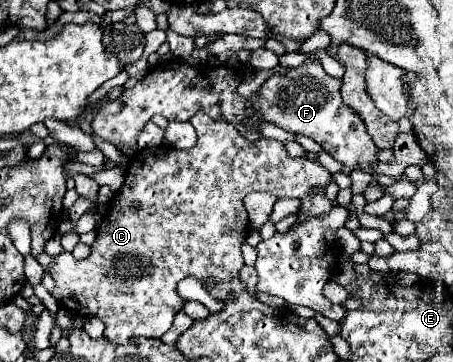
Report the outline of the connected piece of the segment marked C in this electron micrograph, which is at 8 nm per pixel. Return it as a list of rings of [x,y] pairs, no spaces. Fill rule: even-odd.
[[[198,112],[192,116],[190,120],[196,128],[196,134],[198,134],[198,142],[194,148],[190,150],[176,150],[176,148],[168,148],[168,146],[158,146],[158,148],[152,148],[152,150],[138,150],[136,154],[130,156],[130,166],[126,170],[126,182],[124,186],[120,188],[120,194],[118,194],[118,200],[114,198],[110,202],[110,212],[106,214],[106,218],[102,220],[100,228],[98,228],[98,236],[96,236],[96,242],[92,244],[92,254],[86,258],[86,260],[76,260],[70,252],[62,252],[60,256],[54,258],[54,268],[50,270],[50,276],[56,280],[56,288],[54,288],[54,298],[58,300],[60,306],[66,306],[68,310],[76,310],[80,316],[98,316],[104,324],[106,324],[106,330],[104,330],[104,336],[112,342],[112,344],[124,344],[128,342],[130,338],[138,338],[138,336],[144,336],[144,338],[160,338],[170,326],[173,324],[174,316],[178,313],[184,302],[184,299],[180,298],[176,294],[176,284],[178,280],[186,278],[186,276],[196,276],[198,280],[206,280],[206,278],[214,278],[214,280],[226,280],[226,278],[234,278],[238,276],[238,272],[242,270],[244,266],[244,260],[242,260],[242,244],[244,244],[244,238],[246,238],[246,230],[248,230],[248,212],[244,208],[244,196],[250,194],[250,192],[268,192],[272,196],[278,196],[278,198],[300,198],[302,200],[302,206],[298,210],[298,216],[296,216],[296,222],[290,226],[290,228],[296,228],[300,222],[306,222],[308,218],[316,218],[316,216],[324,216],[324,214],[330,214],[332,210],[332,202],[326,198],[324,194],[324,186],[332,180],[332,174],[326,172],[322,168],[320,162],[316,160],[310,160],[306,156],[300,156],[300,158],[292,158],[288,156],[288,152],[284,150],[284,144],[278,142],[278,140],[268,140],[268,138],[260,138],[256,142],[250,142],[250,140],[244,140],[238,130],[230,124],[230,122],[216,122],[214,118],[208,118],[204,112]],[[132,202],[138,202],[140,204],[140,210],[134,210],[132,208]],[[204,226],[220,226],[216,228],[210,236],[208,228]]]

